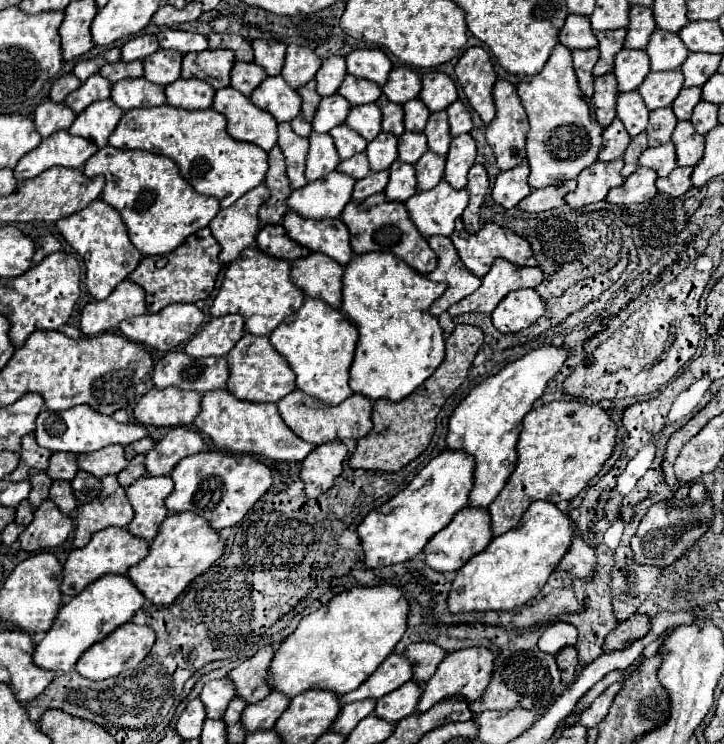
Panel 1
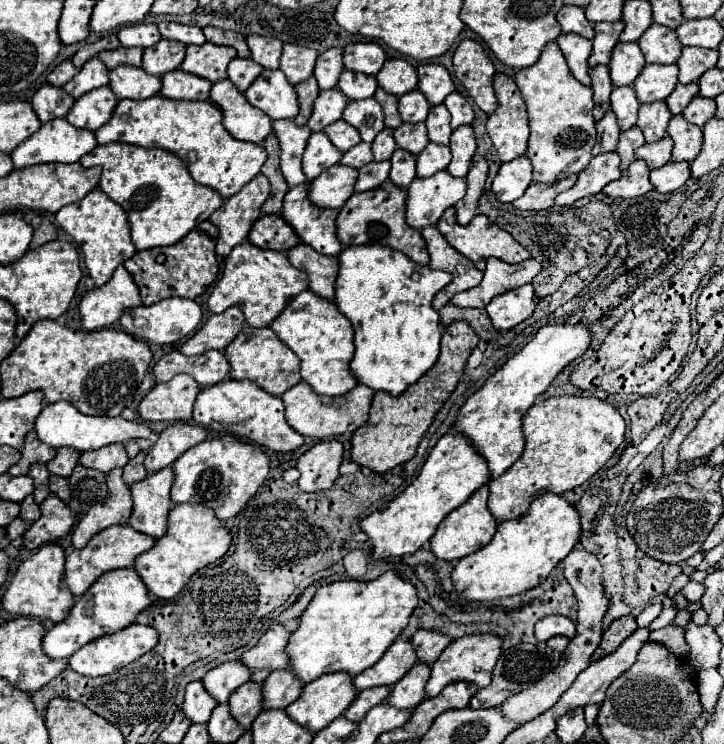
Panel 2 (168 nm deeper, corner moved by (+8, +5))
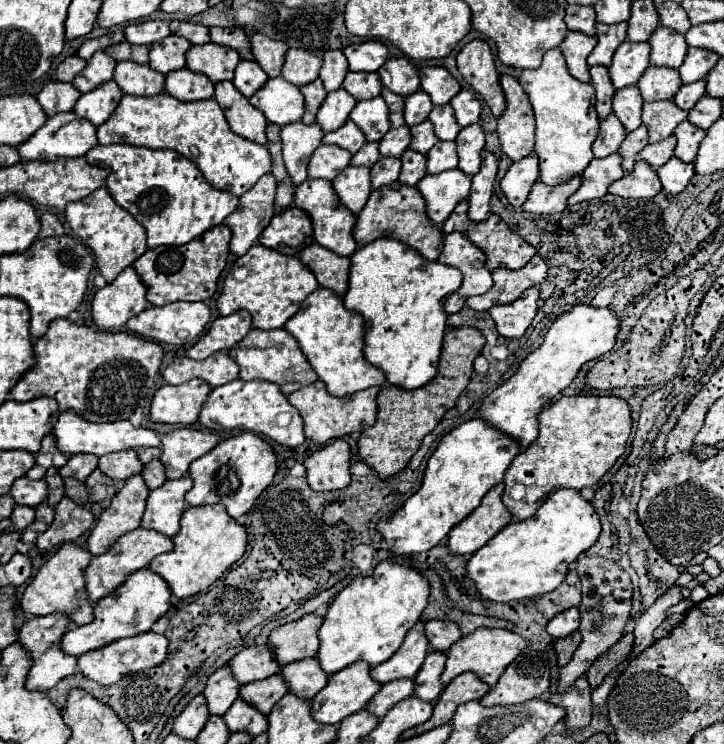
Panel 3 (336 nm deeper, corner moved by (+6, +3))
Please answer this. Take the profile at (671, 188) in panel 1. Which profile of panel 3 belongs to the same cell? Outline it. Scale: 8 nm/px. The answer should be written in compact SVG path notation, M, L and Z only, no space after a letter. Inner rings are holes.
M671 158L667 164L657 168L657 174L659 174L663 190L667 194L679 194L693 178L695 168L693 168L693 164L687 164L679 158Z

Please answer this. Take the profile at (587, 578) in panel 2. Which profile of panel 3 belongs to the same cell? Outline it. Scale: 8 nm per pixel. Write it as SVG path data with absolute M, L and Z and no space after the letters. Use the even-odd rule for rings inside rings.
M581 556L577 560L577 572L581 578L583 586L583 600L581 600L581 626L579 632L583 636L579 648L573 654L573 660L561 668L561 678L559 678L559 688L567 690L579 676L583 676L589 666L605 654L613 644L619 642L623 636L623 630L631 618L631 598L633 598L633 584L629 574L609 558L601 556Z

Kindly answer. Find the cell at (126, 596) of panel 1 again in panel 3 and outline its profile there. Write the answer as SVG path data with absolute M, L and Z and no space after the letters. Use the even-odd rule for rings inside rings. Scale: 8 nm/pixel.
M143 568L139 572L133 572L131 578L123 586L117 588L117 592L105 596L95 604L95 622L85 626L75 626L63 636L63 650L71 656L81 656L91 650L97 650L101 646L107 646L115 640L137 636L143 632L149 632L151 626L169 612L171 608L171 588L167 582L151 572L149 568Z

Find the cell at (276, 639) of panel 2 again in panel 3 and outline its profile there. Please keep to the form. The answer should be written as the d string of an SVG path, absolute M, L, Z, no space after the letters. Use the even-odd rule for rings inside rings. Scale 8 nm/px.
M307 614L295 622L275 628L269 636L269 644L273 646L277 662L285 666L289 662L315 656L319 650L317 632L321 624L323 624L323 616Z

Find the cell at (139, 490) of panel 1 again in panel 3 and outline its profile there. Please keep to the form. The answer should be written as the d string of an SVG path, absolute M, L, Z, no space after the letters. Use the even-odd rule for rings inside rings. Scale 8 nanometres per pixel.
M185 474L179 480L167 480L161 488L151 490L141 526L173 538L181 528L179 520L187 506L185 494L191 488L193 488L193 480L189 474Z

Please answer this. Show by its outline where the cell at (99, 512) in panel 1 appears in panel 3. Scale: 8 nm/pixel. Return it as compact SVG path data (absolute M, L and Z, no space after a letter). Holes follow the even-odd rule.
M133 476L123 484L121 492L115 494L111 506L101 514L91 530L87 548L93 556L105 554L123 534L141 526L147 494L149 488L141 476Z

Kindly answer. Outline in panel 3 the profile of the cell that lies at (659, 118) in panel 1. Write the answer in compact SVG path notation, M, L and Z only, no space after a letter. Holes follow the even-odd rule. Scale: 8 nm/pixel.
M673 100L643 104L643 124L649 130L649 142L659 142L671 136L683 120L687 120L687 112L677 108Z

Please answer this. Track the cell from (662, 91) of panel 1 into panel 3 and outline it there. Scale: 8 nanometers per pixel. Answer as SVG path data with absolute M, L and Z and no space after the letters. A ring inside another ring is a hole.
M649 66L637 82L645 102L673 100L673 96L681 88L681 84L683 82L681 82L677 70L673 70L673 68L655 68L655 66Z

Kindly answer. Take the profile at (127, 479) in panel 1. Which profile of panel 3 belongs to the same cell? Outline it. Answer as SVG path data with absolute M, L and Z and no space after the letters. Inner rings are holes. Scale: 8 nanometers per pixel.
M153 460L153 462L145 464L145 470L141 472L141 476L143 476L143 480L145 480L145 484L147 484L149 488L159 488L159 486L163 486L163 482L167 480L161 460Z

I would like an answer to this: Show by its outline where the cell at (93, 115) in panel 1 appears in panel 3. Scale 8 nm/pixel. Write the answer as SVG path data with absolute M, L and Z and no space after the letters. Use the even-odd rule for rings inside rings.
M111 80L111 82L105 82L103 86L97 86L91 92L81 94L73 112L79 114L81 118L87 118L95 126L101 126L113 114L121 98L123 98L121 88L117 86L115 80Z

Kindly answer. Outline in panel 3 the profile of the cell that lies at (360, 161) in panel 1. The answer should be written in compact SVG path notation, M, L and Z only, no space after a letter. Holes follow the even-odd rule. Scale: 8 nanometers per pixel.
M367 142L351 160L353 166L373 166L381 158L379 154L379 142Z

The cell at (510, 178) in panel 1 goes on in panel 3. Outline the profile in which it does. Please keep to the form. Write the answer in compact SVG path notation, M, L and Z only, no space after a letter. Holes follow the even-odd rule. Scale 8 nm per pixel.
M529 154L527 158L511 164L511 168L501 180L501 188L507 200L519 208L525 204L531 186L537 182L537 178L539 178L539 160L535 154Z

